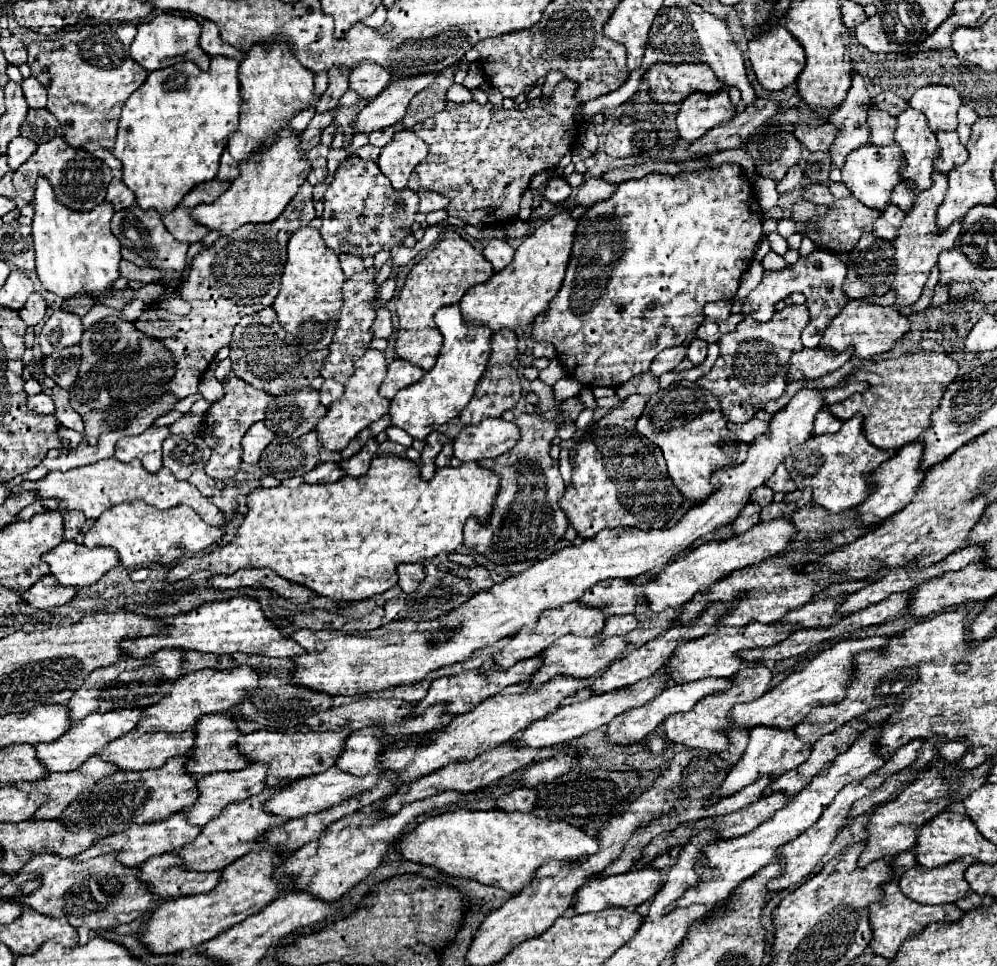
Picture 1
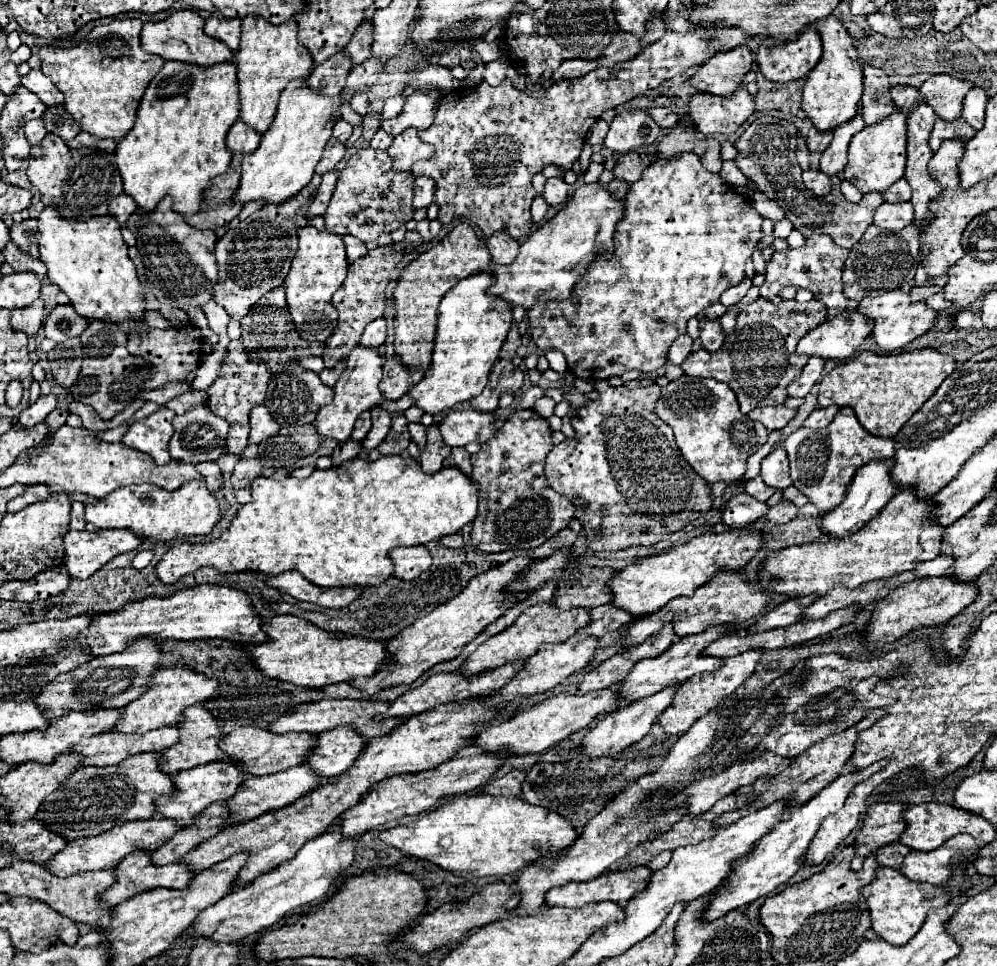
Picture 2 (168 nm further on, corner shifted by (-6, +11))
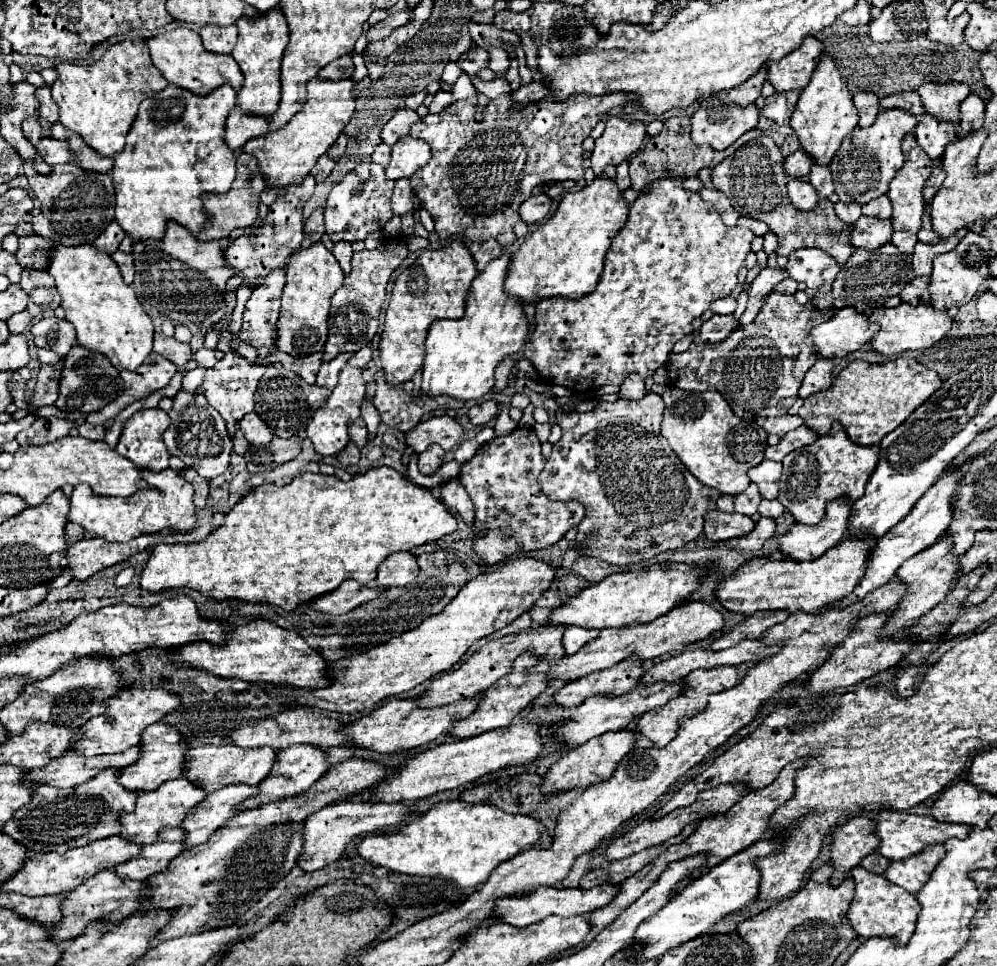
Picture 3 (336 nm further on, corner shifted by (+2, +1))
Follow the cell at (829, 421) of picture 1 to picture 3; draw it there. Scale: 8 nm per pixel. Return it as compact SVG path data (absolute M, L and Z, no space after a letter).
M807 425L787 433L781 437L781 441L775 445L775 447L767 447L765 449L765 459L773 459L773 461L781 461L787 453L795 451L795 449L801 449L801 447L807 447L811 443L815 443L817 439L817 433L813 433Z

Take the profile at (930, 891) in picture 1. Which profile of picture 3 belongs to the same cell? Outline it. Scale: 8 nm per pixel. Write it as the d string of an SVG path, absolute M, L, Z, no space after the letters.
M927 845L917 855L911 855L903 861L891 861L891 865L885 871L885 877L903 887L909 893L917 893L929 879L931 871L937 867L939 859L943 859L945 847L943 845Z

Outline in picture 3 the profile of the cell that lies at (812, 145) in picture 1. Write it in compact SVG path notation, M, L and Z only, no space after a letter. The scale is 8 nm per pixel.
M795 151L791 155L785 157L783 161L783 169L785 169L785 175L789 177L803 177L803 175L809 175L809 167L813 165L811 157L805 155L805 151Z

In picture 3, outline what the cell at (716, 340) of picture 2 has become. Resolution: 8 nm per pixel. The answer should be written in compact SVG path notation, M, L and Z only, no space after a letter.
M713 315L707 323L703 323L701 331L699 331L699 339L703 343L719 343L723 339L727 339L735 329L739 327L739 319L737 317L725 317L725 315Z

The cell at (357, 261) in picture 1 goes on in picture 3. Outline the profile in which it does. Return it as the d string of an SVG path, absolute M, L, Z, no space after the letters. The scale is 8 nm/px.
M335 243L335 247L333 247L333 255L337 257L337 261L339 261L343 273L349 273L349 271L351 271L349 261L351 261L351 255L353 255L351 245L349 245L349 243Z

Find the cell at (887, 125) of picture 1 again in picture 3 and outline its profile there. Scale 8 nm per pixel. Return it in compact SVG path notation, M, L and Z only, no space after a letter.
M855 93L853 103L859 111L859 127L867 127L879 113L879 97L875 93Z

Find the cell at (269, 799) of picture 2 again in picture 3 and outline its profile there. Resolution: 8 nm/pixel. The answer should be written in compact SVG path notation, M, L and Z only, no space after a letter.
M229 785L215 793L209 793L199 805L195 805L187 817L183 819L181 827L185 831L185 847L195 847L207 843L209 835L221 827L227 819L237 815L235 805L253 795L257 787L249 785Z

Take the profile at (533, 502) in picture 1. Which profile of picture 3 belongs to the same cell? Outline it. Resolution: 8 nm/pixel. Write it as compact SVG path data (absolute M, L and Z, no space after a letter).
M529 427L483 443L473 459L463 463L459 481L475 503L475 551L487 565L495 565L513 553L551 547L585 517L581 503L555 503L541 493L537 475L543 467L541 443Z

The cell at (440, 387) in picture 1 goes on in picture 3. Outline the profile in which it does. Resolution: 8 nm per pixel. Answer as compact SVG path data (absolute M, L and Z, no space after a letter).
M505 251L473 279L463 319L439 319L431 325L423 363L425 395L451 395L463 401L481 399L495 385L495 367L523 347L529 335L529 321L523 313L523 303L519 303L521 299L517 299L517 295L509 295L503 289L511 257L513 253Z

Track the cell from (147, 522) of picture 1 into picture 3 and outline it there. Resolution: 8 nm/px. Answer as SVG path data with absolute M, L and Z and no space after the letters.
M149 469L141 471L149 473L151 487L137 491L129 497L103 497L95 495L91 487L85 483L77 485L71 495L69 521L79 523L81 527L85 527L85 531L93 531L97 537L103 537L105 541L129 541L145 533L159 533L165 527L171 527L179 533L193 531L197 517L195 517L191 483L171 469L159 473Z

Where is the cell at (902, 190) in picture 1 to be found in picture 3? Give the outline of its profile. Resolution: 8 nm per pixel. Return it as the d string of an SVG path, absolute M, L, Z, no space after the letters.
M885 195L869 201L863 205L863 215L869 215L869 217L883 217L883 219L889 219L891 217L891 203Z

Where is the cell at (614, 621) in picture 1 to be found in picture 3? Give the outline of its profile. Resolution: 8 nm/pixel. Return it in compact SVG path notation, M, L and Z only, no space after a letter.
M567 627L565 635L563 635L563 647L565 647L565 655L573 655L577 653L585 643L593 641L599 635L599 631L595 629L583 629L583 627Z

